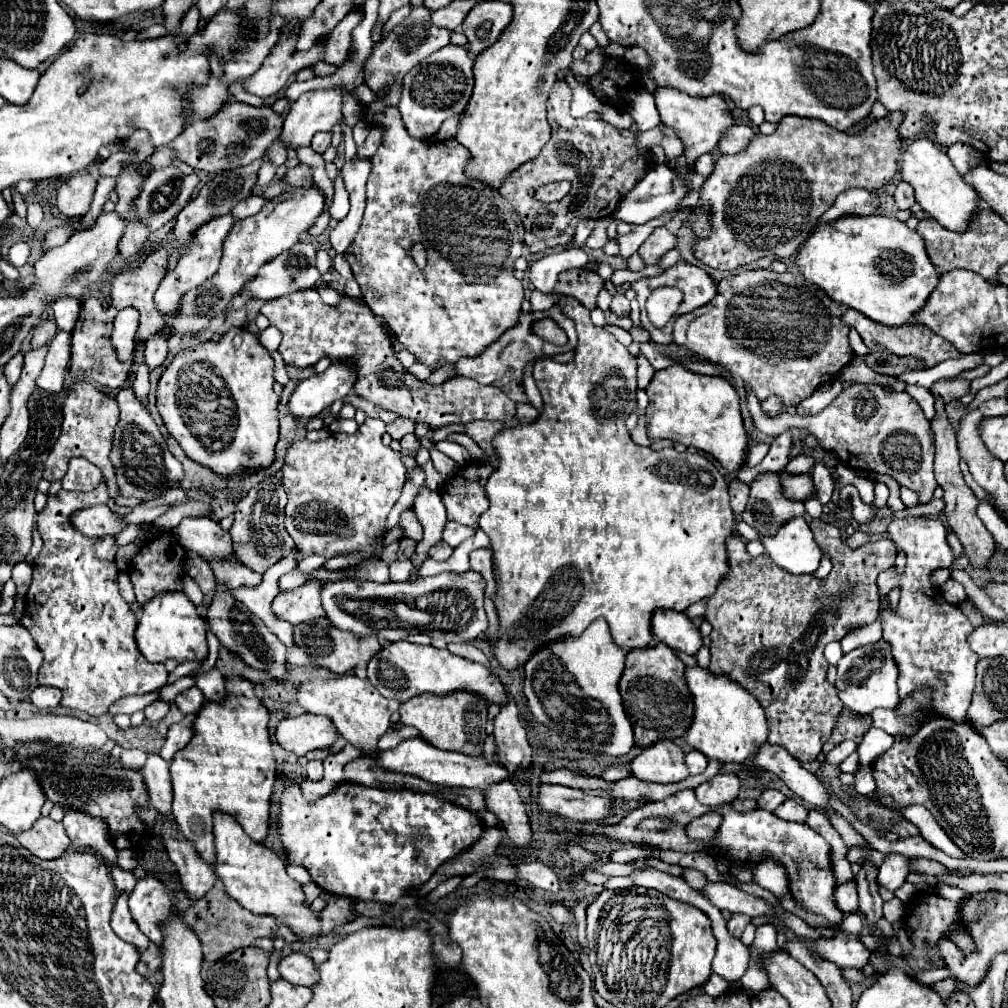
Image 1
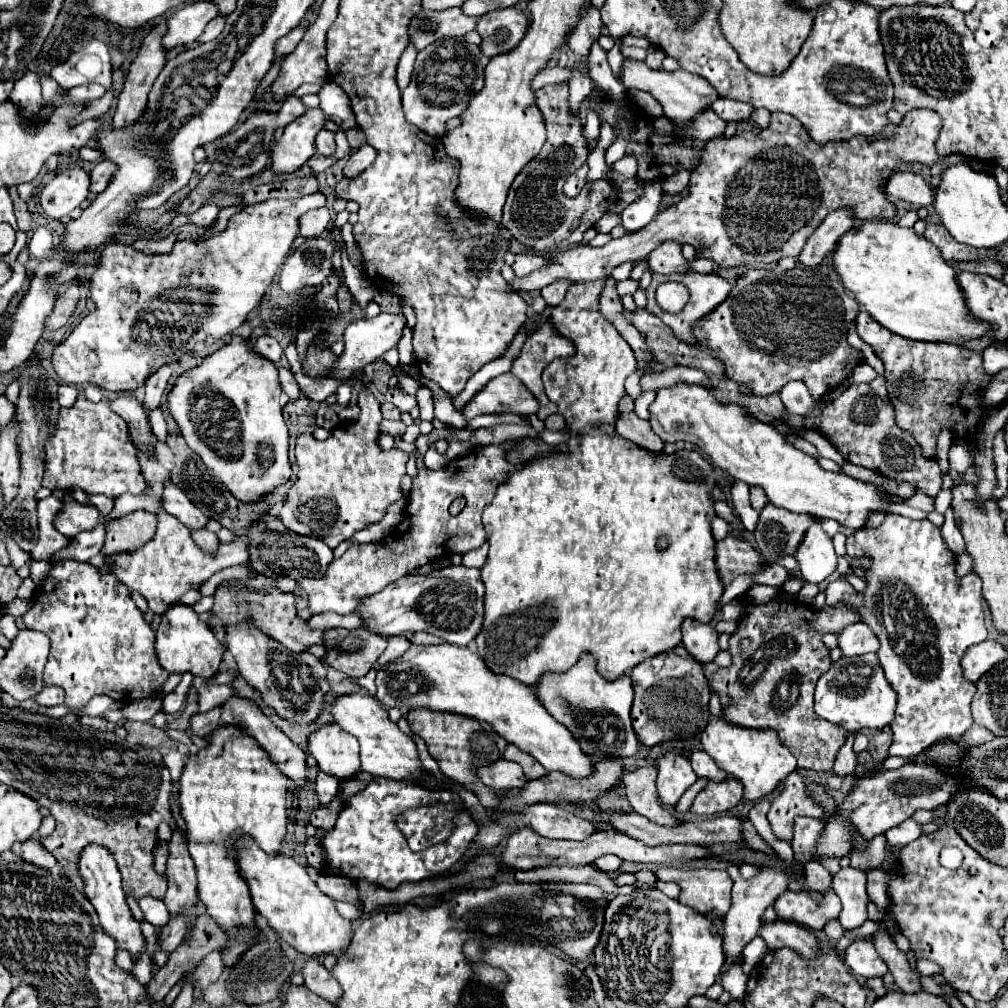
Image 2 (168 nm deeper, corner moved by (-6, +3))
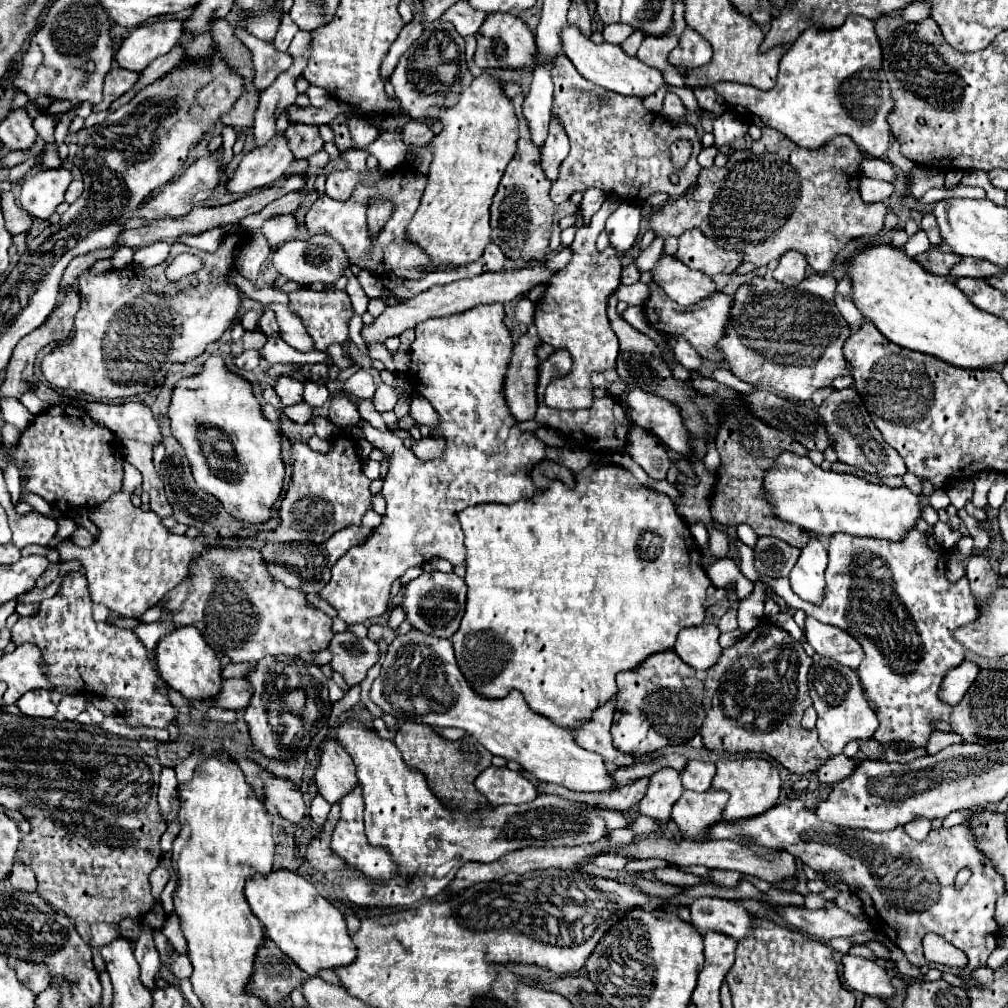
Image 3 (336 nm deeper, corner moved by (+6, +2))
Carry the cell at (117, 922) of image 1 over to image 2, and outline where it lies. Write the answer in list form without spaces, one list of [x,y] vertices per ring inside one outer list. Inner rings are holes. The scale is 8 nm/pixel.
[[[144,952],[142,954],[142,962],[136,962],[136,966],[130,970],[130,976],[136,978],[140,984],[150,982],[152,970],[150,970],[150,956],[148,956],[148,952]]]

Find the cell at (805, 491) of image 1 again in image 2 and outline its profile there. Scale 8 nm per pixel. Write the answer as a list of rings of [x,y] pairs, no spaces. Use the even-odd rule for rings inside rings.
[[[676,384],[658,392],[640,394],[634,400],[634,414],[648,420],[662,442],[688,442],[704,452],[714,466],[726,470],[736,480],[758,484],[774,506],[790,512],[808,514],[816,520],[832,518],[840,526],[860,530],[868,514],[888,508],[888,492],[874,484],[846,476],[844,472],[824,470],[816,458],[794,448],[774,426],[754,426],[740,406],[720,406],[712,392],[698,384]]]

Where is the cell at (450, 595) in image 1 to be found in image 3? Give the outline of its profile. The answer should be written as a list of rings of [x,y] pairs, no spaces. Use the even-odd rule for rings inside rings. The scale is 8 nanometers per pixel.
[[[426,571],[418,579],[412,579],[406,585],[404,599],[400,607],[406,613],[406,621],[416,629],[426,635],[434,635],[440,639],[450,639],[454,631],[458,631],[464,609],[466,609],[466,583],[462,577],[458,577],[454,571],[452,573],[442,573],[442,571]]]

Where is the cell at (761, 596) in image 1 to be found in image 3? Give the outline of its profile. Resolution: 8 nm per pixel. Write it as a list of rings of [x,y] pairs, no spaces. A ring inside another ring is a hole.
[[[760,623],[732,647],[724,649],[718,663],[708,669],[708,677],[704,681],[706,721],[700,731],[704,747],[728,753],[766,753],[782,763],[790,773],[796,773],[800,777],[818,771],[826,763],[830,753],[826,753],[826,749],[820,745],[818,733],[806,731],[800,725],[802,713],[812,705],[806,679],[810,667],[812,659],[802,649],[802,645],[796,643],[788,631],[772,623]]]

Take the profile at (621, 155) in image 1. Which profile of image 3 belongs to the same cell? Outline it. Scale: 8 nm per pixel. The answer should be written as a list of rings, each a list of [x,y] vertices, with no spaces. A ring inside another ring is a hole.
[[[516,95],[512,97],[512,101],[514,101],[516,115],[520,121],[518,153],[506,167],[506,173],[494,195],[490,225],[492,225],[492,241],[506,253],[506,257],[528,261],[528,259],[542,257],[544,251],[548,249],[548,241],[550,241],[552,227],[554,227],[556,205],[548,197],[550,181],[546,179],[546,175],[542,175],[540,149],[534,147],[534,143],[530,143],[530,129],[526,127],[526,119],[522,119],[524,95]]]

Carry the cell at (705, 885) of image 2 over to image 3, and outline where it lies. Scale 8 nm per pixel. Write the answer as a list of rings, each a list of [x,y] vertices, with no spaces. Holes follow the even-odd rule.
[[[700,897],[690,905],[692,925],[700,931],[720,931],[730,937],[744,939],[756,925],[752,913],[748,913],[738,901],[722,897]]]

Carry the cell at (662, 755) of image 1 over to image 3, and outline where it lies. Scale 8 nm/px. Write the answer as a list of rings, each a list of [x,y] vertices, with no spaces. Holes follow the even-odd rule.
[[[662,769],[650,775],[650,785],[644,795],[644,799],[638,803],[638,811],[642,815],[654,817],[666,827],[670,821],[670,811],[676,799],[682,795],[682,783],[678,777],[678,771],[674,769]]]

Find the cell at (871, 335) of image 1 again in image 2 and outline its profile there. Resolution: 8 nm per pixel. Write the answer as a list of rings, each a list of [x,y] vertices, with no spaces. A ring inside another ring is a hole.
[[[860,312],[856,318],[856,328],[860,338],[872,346],[874,354],[884,362],[886,368],[886,390],[888,390],[888,402],[894,406],[896,410],[896,424],[910,432],[914,436],[914,440],[918,442],[918,446],[922,448],[922,456],[924,458],[936,458],[936,440],[940,436],[940,432],[946,428],[950,432],[956,430],[956,406],[958,404],[968,404],[970,402],[970,410],[972,410],[972,430],[968,430],[966,426],[966,442],[974,442],[980,418],[982,418],[982,392],[988,388],[992,376],[984,372],[982,368],[982,354],[960,348],[956,344],[934,344],[934,342],[914,342],[908,338],[902,338],[898,334],[892,334],[890,330],[882,328],[868,312]]]

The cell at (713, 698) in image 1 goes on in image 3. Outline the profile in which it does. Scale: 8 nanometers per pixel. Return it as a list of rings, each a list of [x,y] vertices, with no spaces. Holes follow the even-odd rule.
[[[722,757],[716,763],[716,775],[712,781],[714,789],[724,789],[730,793],[730,801],[724,811],[724,819],[736,821],[752,815],[760,815],[776,805],[780,795],[780,775],[778,769],[762,757]]]

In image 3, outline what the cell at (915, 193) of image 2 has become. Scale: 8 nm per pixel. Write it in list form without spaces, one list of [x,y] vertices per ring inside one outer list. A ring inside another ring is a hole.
[[[870,177],[860,179],[860,197],[866,199],[866,203],[886,201],[894,193],[894,185],[888,181],[878,181]]]

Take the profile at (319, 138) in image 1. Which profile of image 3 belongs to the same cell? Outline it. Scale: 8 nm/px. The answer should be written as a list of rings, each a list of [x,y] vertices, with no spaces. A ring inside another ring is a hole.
[[[290,125],[286,129],[286,137],[296,159],[308,159],[324,147],[324,141],[316,125]]]

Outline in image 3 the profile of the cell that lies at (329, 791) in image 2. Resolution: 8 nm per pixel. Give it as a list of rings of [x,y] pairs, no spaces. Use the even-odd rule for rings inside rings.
[[[316,793],[312,803],[310,803],[310,817],[318,827],[324,825],[326,817],[328,817],[328,811],[330,811],[330,803],[326,803],[326,799],[322,799],[322,795]]]

